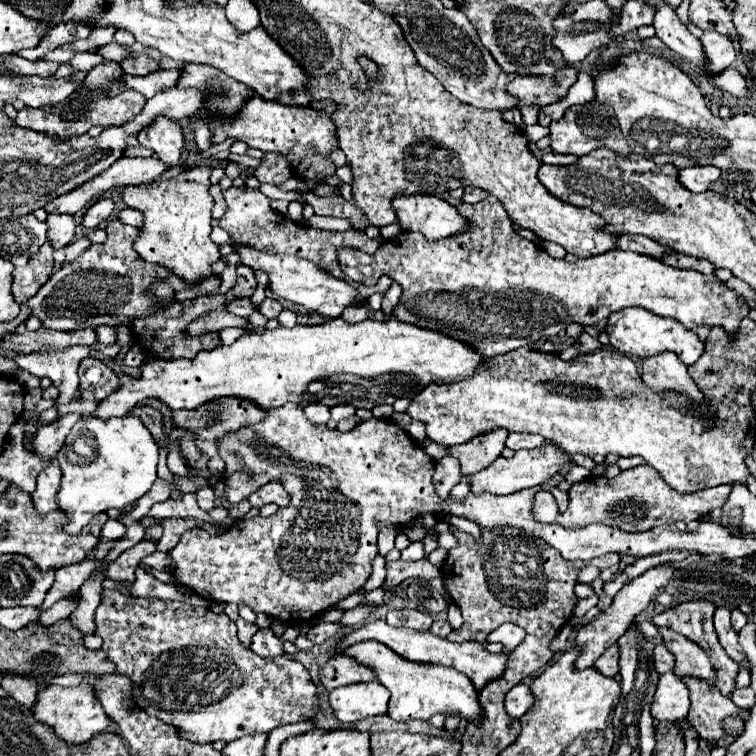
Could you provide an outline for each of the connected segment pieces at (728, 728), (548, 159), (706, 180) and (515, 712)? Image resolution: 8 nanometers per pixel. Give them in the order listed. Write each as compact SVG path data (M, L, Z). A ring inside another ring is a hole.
M724 718L724 732L738 738L744 732L744 720L742 718Z
M548 152L542 156L544 164L552 164L558 166L569 166L577 162L579 157L574 155L556 154L556 152Z
M692 166L678 170L680 184L684 184L692 192L704 192L708 186L720 178L720 170L714 166Z
M518 684L506 694L504 708L510 718L520 718L532 706L532 702L534 702L534 696L532 696L530 688L526 684Z

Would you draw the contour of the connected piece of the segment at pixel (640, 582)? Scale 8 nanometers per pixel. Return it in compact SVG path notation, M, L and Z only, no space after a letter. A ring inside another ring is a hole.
M654 566L654 568L650 568L648 572L644 572L642 576L634 578L628 586L622 586L622 590L614 596L614 602L610 604L610 608L604 610L604 612L600 612L590 624L584 624L584 626L578 630L574 644L580 648L580 656L578 656L578 662L574 662L574 668L576 668L576 670L586 670L588 666L592 666L592 664L596 662L596 658L600 658L600 654L602 654L608 646L616 644L616 640L628 630L630 622L632 622L642 610L648 608L648 604L652 602L652 598L654 598L660 590L664 590L664 586L670 582L670 578L674 576L674 572L676 572L676 570L672 570L670 566Z

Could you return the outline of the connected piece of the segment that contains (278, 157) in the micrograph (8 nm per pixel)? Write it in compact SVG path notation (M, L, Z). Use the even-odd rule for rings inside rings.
M264 154L262 164L254 170L254 176L260 182L268 184L284 184L292 176L292 166L282 154Z

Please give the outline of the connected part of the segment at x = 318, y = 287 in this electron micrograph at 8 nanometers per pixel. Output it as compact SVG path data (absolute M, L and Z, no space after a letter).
M238 246L236 252L240 254L240 264L268 274L268 290L278 300L288 300L288 302L306 306L328 318L340 317L346 306L350 306L358 300L356 288L348 286L344 280L332 278L328 272L322 272L318 266L314 266L312 262L308 262L304 258L292 256L292 254L268 254L268 252L260 252L252 246Z

